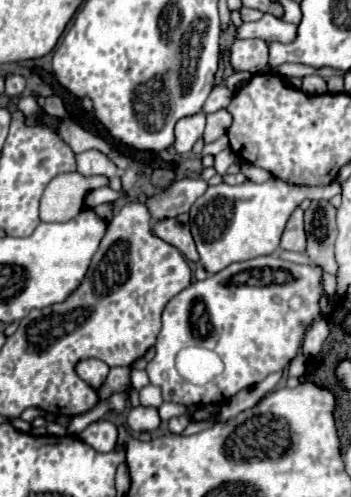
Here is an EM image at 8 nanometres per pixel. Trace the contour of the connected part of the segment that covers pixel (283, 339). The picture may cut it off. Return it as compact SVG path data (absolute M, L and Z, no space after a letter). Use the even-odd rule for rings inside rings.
M258 256L208 274L206 280L192 282L162 312L156 356L146 366L150 384L162 388L164 402L222 404L242 388L250 388L268 374L284 370L300 352L304 330L320 314L320 276L320 266L300 266L276 256ZM190 346L216 352L224 362L222 374L204 386L184 380L176 370L176 356L182 348Z

